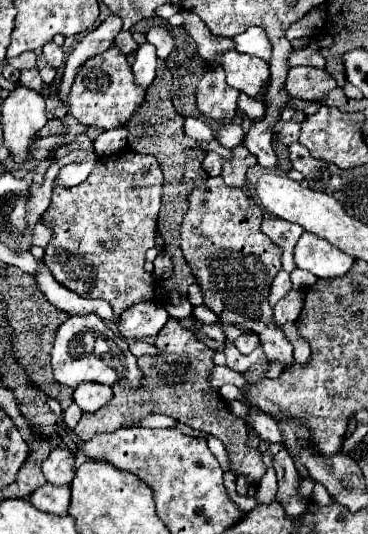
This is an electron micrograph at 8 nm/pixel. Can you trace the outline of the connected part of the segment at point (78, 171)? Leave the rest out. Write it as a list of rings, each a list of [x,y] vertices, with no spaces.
[[[88,160],[88,162],[80,162],[80,164],[66,164],[62,166],[62,170],[58,172],[58,176],[54,178],[54,186],[64,186],[64,188],[70,188],[74,182],[72,180],[78,180],[84,182],[88,178],[88,174],[92,172],[96,160]]]

